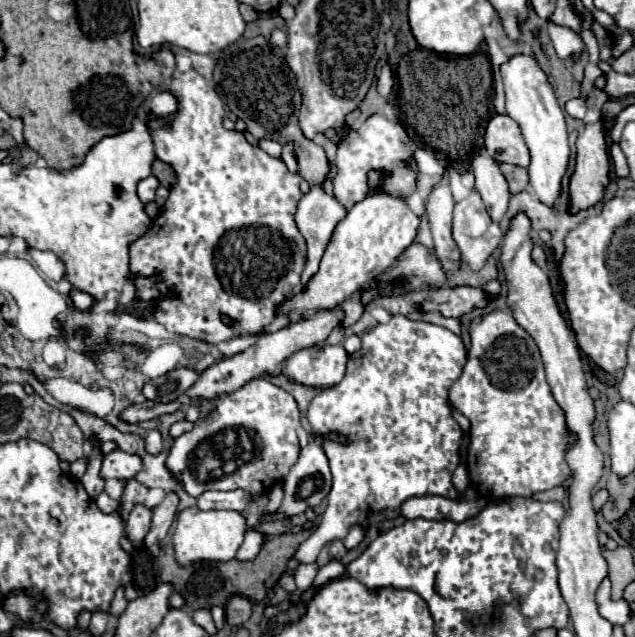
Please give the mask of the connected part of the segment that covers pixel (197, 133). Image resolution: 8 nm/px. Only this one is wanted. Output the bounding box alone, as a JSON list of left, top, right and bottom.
[130,70,306,344]

